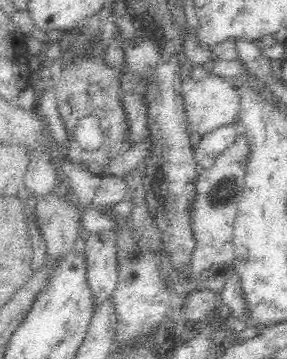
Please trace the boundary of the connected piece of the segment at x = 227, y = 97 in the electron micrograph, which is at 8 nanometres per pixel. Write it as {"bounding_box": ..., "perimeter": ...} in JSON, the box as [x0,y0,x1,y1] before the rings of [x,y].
{"bounding_box":[183,75,242,133],"perimeter":[[[216,75],[194,79],[192,89],[183,95],[192,130],[207,133],[218,125],[237,124],[242,111],[238,88],[230,80]]]}

